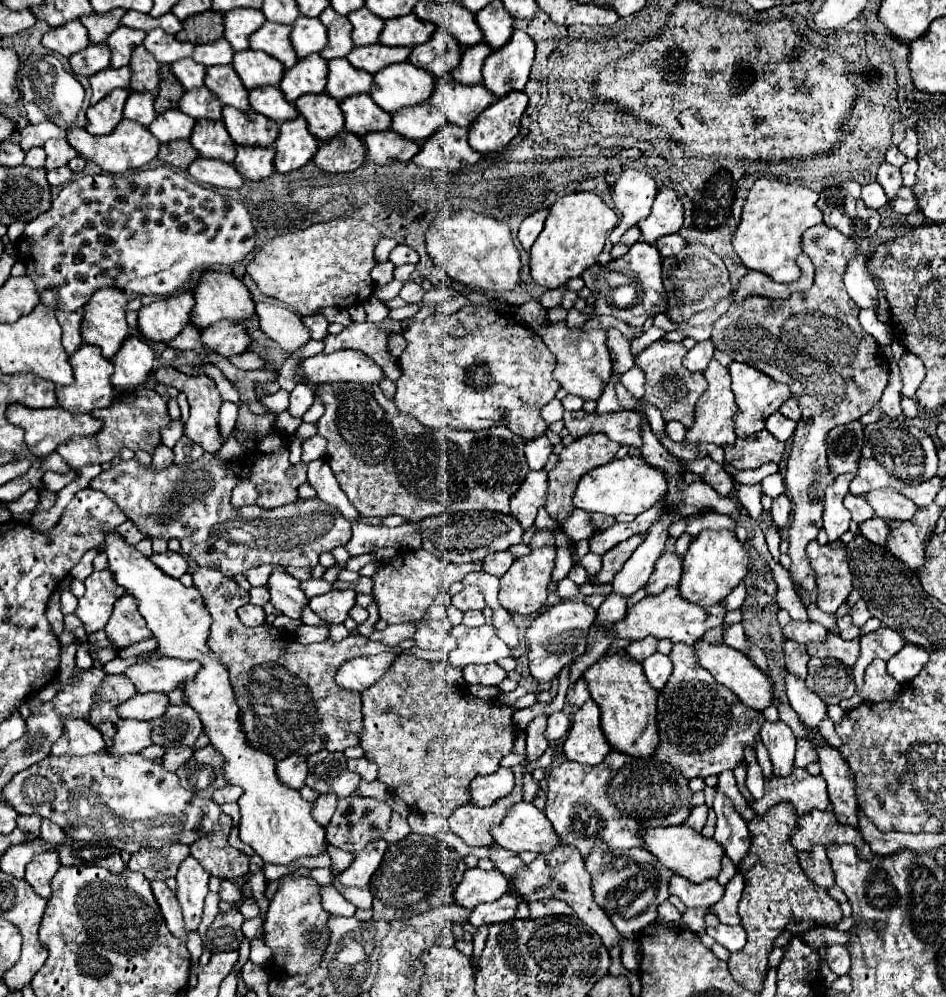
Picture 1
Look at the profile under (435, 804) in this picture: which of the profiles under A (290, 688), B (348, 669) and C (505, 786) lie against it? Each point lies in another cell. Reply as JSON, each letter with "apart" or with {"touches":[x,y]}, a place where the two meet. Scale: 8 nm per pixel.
{"A":{"touches":[361,718]},"B":{"touches":[380,677]},"C":{"touches":[476,777]}}

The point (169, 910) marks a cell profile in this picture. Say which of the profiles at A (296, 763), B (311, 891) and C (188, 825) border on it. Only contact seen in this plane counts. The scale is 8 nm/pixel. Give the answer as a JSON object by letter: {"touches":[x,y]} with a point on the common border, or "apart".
{"A":"apart","B":"apart","C":"apart"}

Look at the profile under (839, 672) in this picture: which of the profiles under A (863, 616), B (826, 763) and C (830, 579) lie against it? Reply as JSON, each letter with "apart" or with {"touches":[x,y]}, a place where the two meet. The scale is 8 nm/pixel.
{"A":"apart","B":"apart","C":"apart"}

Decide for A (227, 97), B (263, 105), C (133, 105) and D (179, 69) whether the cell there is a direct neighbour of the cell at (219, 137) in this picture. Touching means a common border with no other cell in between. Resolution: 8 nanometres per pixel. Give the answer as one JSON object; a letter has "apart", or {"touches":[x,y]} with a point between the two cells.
{"A":"apart","B":"apart","C":"apart","D":"apart"}

